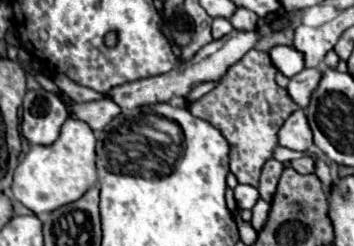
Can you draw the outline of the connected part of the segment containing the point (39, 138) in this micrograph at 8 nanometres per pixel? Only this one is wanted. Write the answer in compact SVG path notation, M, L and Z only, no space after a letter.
M44 89L26 93L20 129L30 145L52 145L66 119L68 109L54 93Z

